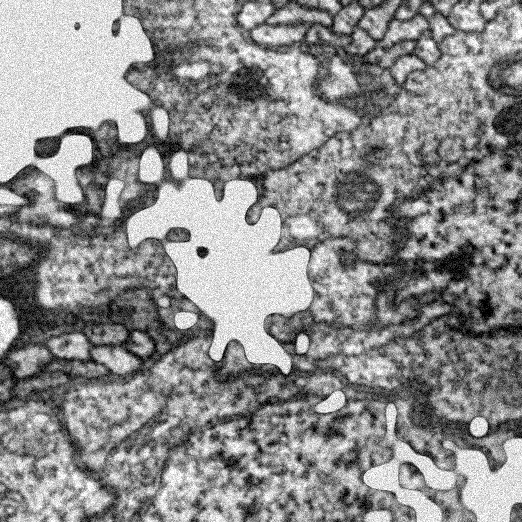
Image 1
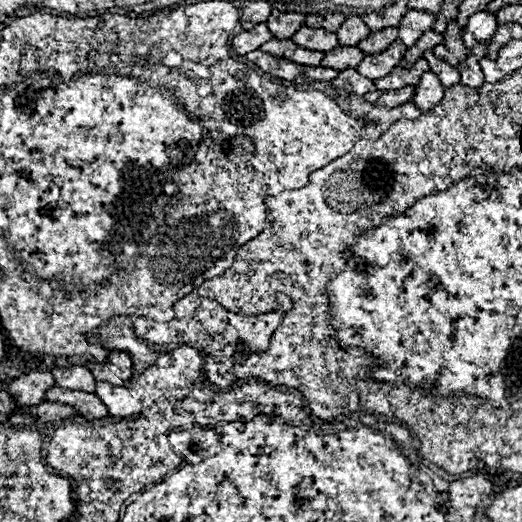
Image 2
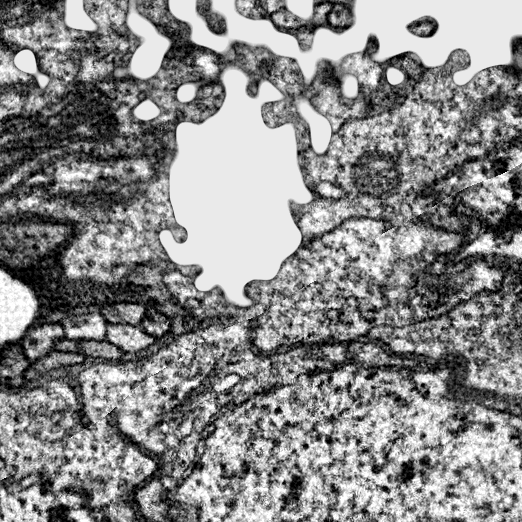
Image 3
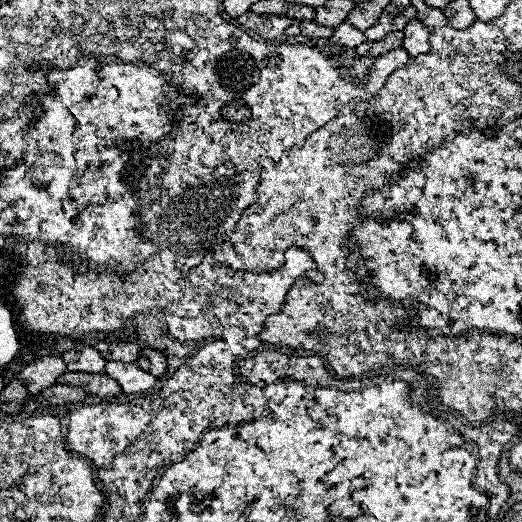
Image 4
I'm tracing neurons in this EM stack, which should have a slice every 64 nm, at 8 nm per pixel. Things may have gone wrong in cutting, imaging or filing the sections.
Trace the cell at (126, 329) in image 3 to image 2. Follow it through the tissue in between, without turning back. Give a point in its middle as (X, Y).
(120, 401)

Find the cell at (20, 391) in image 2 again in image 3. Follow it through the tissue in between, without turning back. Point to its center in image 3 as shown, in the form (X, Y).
(37, 343)

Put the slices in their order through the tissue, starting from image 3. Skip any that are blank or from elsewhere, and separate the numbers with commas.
3, 1, 4, 2

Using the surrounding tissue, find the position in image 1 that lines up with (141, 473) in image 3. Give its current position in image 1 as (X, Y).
(99, 504)

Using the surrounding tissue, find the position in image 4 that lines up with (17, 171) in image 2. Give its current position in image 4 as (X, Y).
(39, 180)

